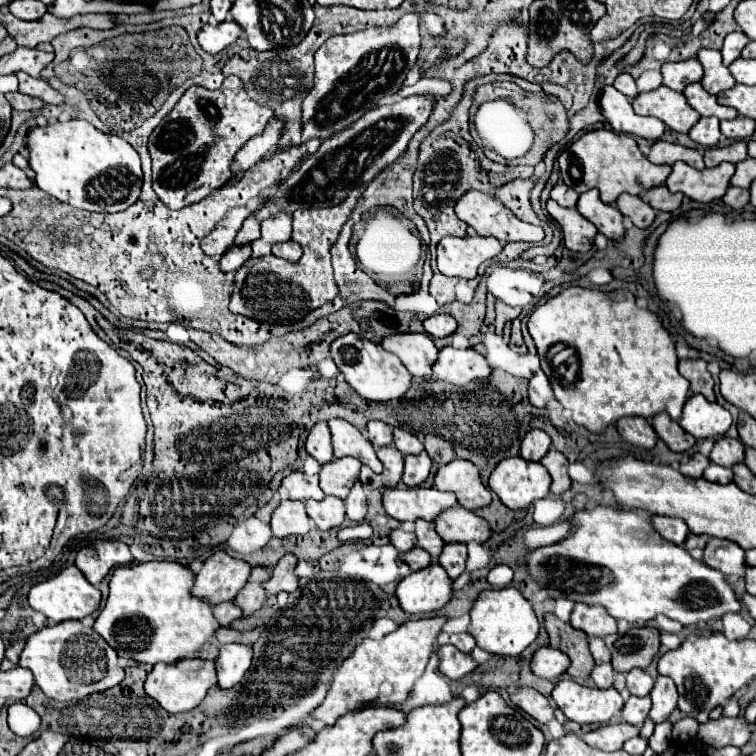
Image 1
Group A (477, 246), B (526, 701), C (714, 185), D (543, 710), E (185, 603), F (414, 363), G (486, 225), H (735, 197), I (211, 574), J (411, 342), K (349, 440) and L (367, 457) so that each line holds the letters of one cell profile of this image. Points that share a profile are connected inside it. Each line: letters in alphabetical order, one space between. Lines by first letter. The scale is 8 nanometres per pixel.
A
B D
C
E
F J
G
H
I
K L

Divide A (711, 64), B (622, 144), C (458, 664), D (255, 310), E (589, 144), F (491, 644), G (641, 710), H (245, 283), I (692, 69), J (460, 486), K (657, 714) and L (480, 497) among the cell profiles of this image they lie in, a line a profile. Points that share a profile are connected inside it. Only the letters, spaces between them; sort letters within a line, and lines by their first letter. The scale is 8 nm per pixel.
A
B E
C
D H
F
G
I
J L
K

